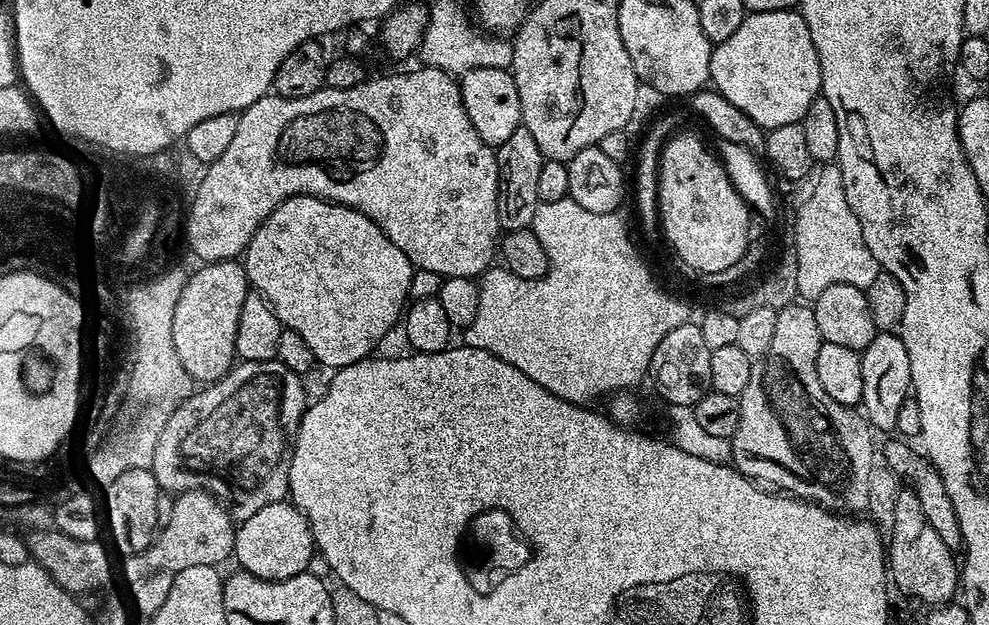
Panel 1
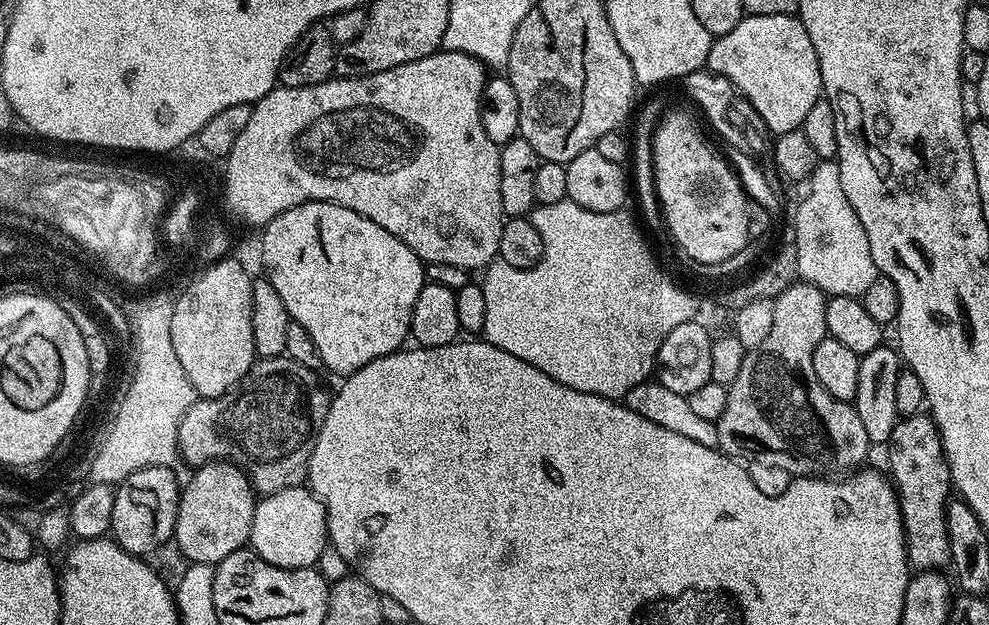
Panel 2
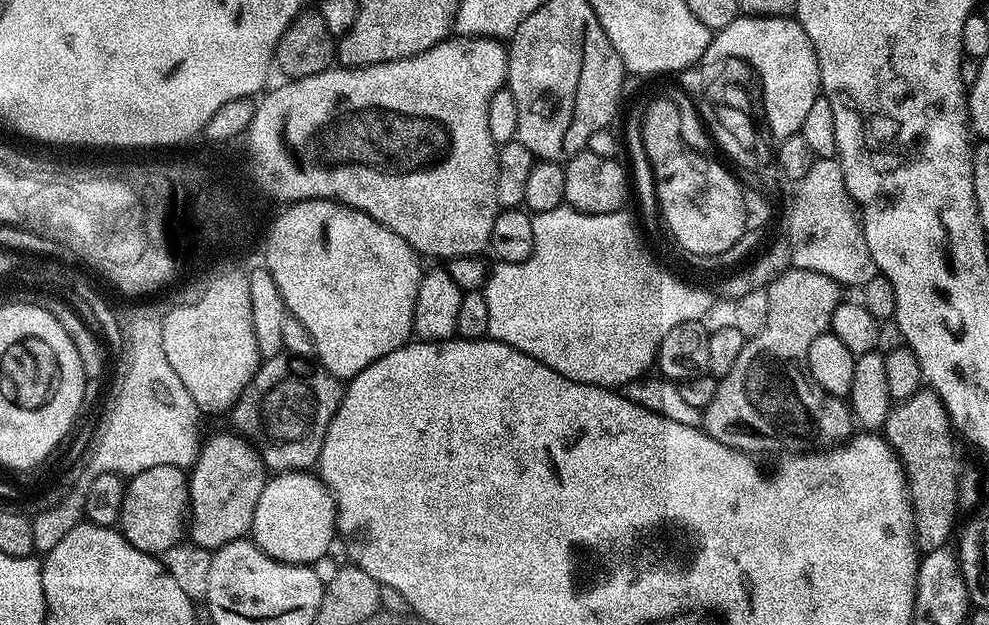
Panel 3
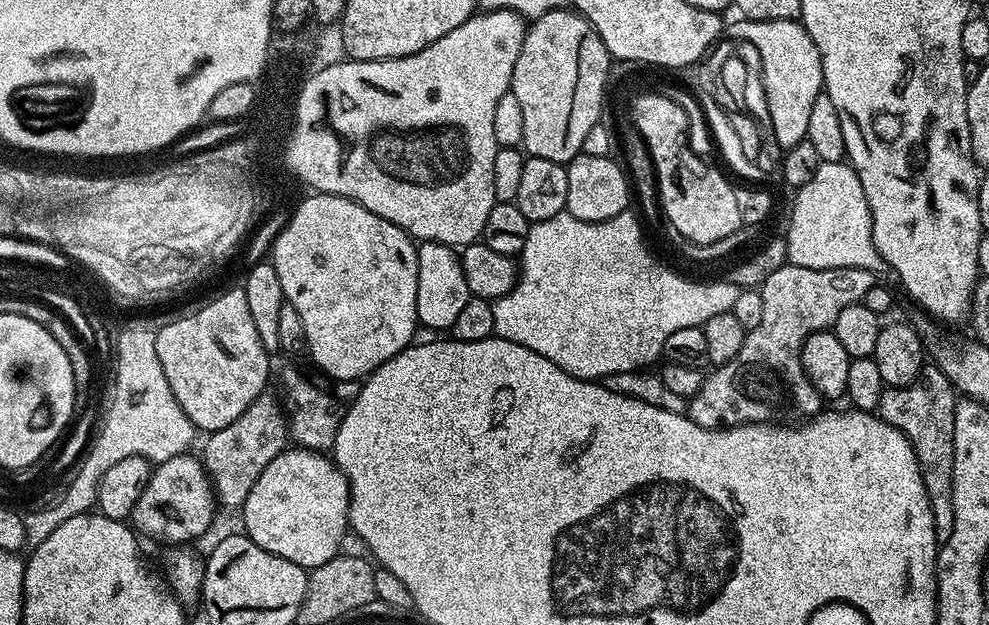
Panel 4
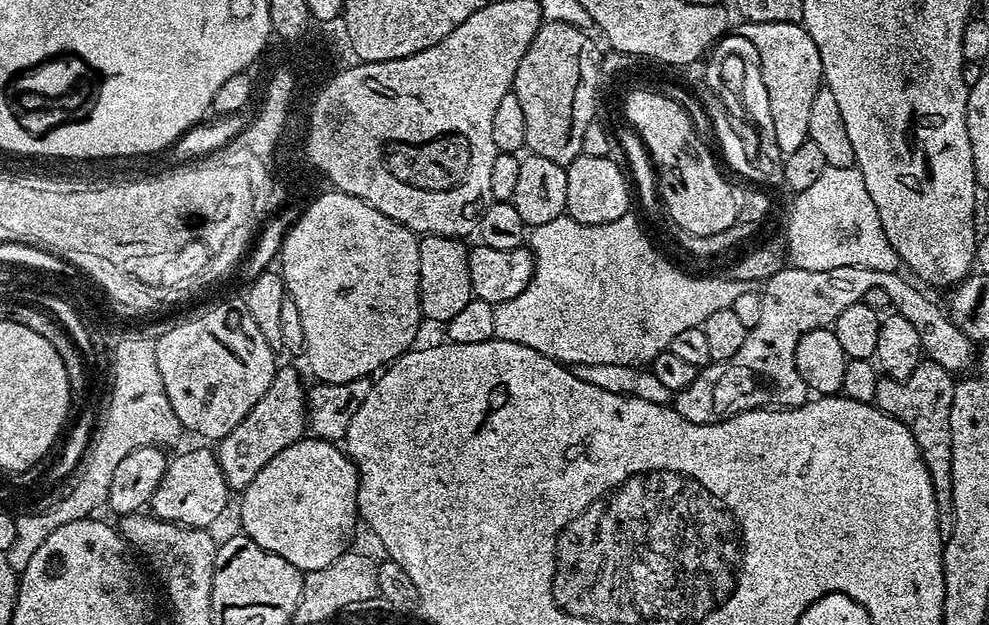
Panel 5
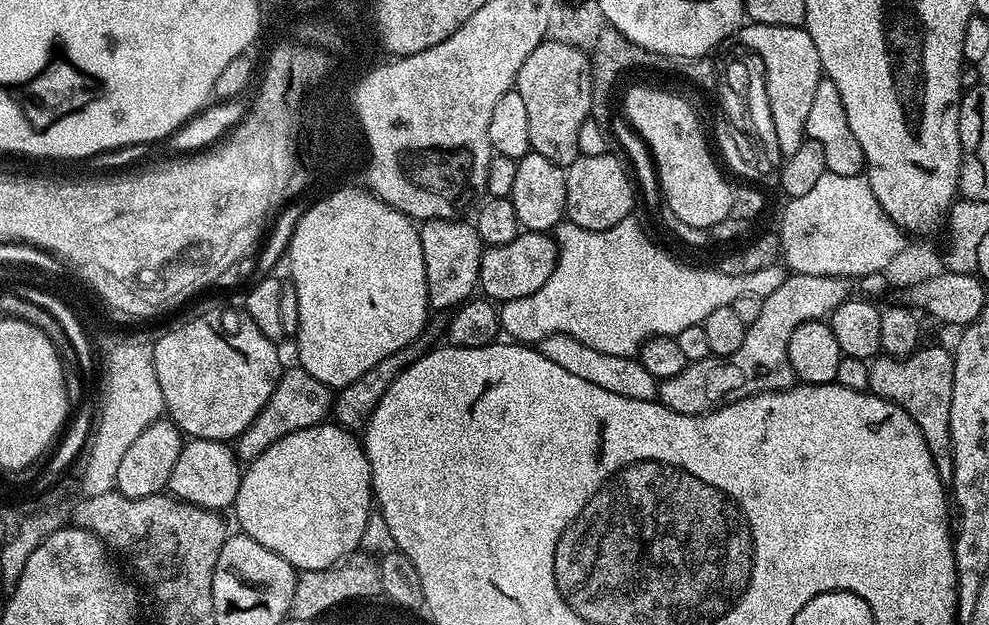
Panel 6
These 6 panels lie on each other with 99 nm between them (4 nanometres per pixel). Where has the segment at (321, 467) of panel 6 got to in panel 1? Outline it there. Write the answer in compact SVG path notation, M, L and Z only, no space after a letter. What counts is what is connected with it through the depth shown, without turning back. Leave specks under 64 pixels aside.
M291 502L271 504L258 510L250 519L243 521L237 529L234 560L243 571L250 572L263 580L285 580L309 571L308 563L314 556L312 530L308 518Z

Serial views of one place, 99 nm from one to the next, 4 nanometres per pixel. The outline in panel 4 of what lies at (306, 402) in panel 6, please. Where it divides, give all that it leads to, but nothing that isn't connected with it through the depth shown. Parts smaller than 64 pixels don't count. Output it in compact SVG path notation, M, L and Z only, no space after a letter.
M262 394L243 414L234 418L234 422L230 422L230 426L211 433L205 439L208 441L204 444L204 452L202 451L204 468L208 472L209 478L212 479L212 491L216 497L216 503L221 509L243 509L246 494L250 494L250 490L254 490L254 482L258 482L258 474L262 474L262 470L266 470L266 466L270 466L270 462L274 462L274 458L278 458L278 454L285 451L286 445L289 443L290 424L286 419L281 401L277 397L275 400L274 397L268 395Z

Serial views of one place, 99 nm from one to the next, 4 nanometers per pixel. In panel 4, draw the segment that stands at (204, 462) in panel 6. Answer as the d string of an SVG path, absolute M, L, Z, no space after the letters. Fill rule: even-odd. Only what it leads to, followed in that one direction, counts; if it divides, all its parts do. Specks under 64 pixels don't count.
M185 454L161 460L153 467L152 476L142 490L142 498L134 506L130 524L141 537L157 536L168 542L192 542L212 524L212 515L218 512L212 491L212 479L199 455ZM144 535L144 536L143 536Z

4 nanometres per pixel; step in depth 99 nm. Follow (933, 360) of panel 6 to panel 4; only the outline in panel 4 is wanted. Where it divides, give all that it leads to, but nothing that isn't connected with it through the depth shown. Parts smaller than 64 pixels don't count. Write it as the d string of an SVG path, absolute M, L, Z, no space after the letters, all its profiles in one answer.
M926 366L910 382L901 388L885 387L878 415L910 442L916 461L926 486L926 494L933 514L937 541L950 538L954 526L954 410L958 403L958 393L952 383L935 366Z

